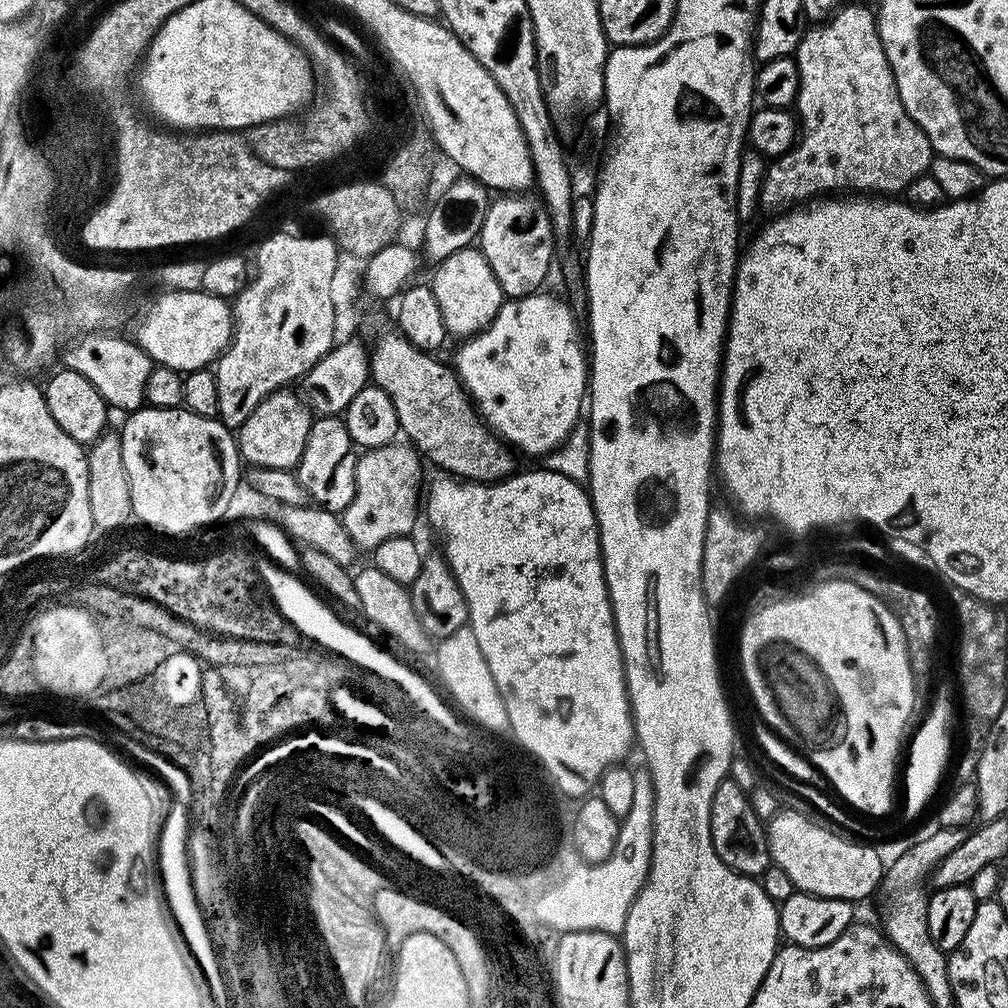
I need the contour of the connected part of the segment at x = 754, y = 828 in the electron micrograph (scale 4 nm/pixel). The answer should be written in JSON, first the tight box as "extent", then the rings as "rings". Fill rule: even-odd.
{"extent":[710,778,773,878],"rings":[[[729,778],[714,790],[714,802],[710,802],[710,838],[714,842],[714,854],[740,876],[758,878],[773,863],[768,849],[766,824],[754,814],[749,793]]]}

